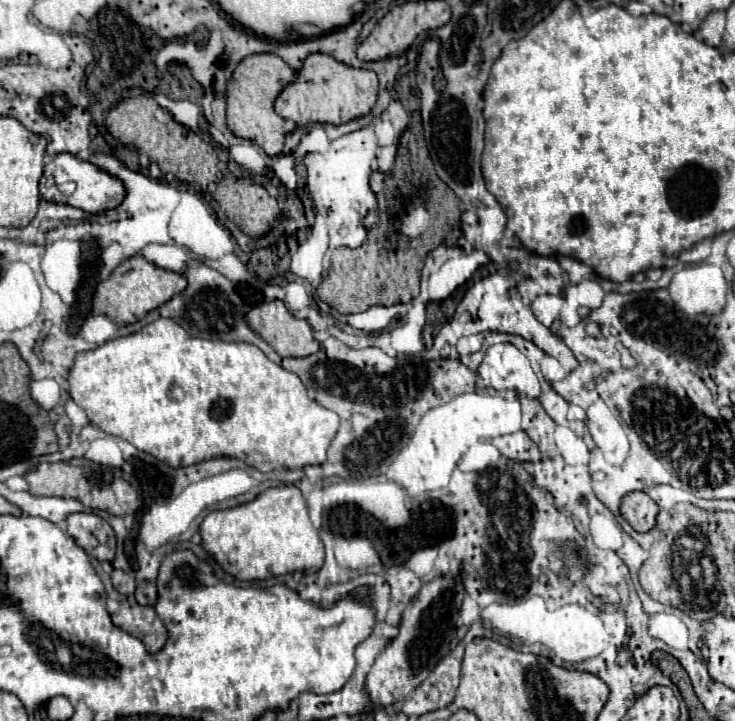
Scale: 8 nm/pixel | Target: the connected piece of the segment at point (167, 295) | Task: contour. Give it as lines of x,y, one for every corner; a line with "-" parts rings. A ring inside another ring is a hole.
133,256
119,264
113,274
101,282
93,296
93,314
103,314
111,318
117,326
127,326
131,322
141,320
147,312
159,308
167,300
171,300
175,294
183,292
187,286
187,280
171,270
163,270
151,262
147,262
141,256

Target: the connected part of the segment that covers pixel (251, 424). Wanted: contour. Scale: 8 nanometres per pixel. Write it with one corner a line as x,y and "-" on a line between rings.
159,318
151,324
147,324
145,328
141,328
139,332
135,332
135,334
109,340
95,350
77,354
75,364
69,372
69,386
71,386
69,394
71,394
73,402
87,412
91,424
99,426
107,434
113,434
113,436
119,436
119,438
127,440
135,448
155,456
157,460
169,464
171,468
199,464
199,462
211,460
215,456
231,456
231,458
243,460
247,466
257,468
259,472
271,472
271,470
277,470
277,468
295,470
295,468
303,468
303,466
309,466
309,464
323,464
325,462
325,452
327,452
327,448
329,448
329,444
335,438
337,428
339,428
339,416
335,412
319,406
315,400
311,400
307,396
307,390
305,390
303,382
299,380
299,376
295,376
293,372
287,372
279,364
271,362
257,346
239,344
239,342
223,342
223,340
191,338
179,324
175,324
169,318

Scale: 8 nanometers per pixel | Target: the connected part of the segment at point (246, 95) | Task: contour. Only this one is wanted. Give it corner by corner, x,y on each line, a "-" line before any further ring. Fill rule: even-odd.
253,54
239,62
239,66
233,70
231,80
227,82
227,126
229,130
239,136
253,140
259,144
267,156
277,156
283,150
285,132
283,122
279,114
273,110
273,102
279,96
279,92
295,82
295,72
275,54

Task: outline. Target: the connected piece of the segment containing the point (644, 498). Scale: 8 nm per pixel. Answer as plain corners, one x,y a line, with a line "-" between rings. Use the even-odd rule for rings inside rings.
629,492
621,500
621,514
637,532
649,532
655,526
659,508
645,492

